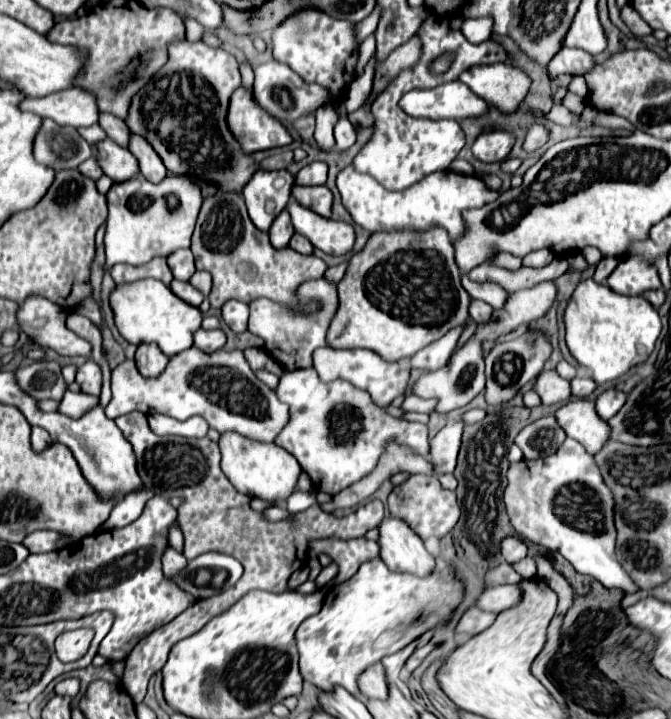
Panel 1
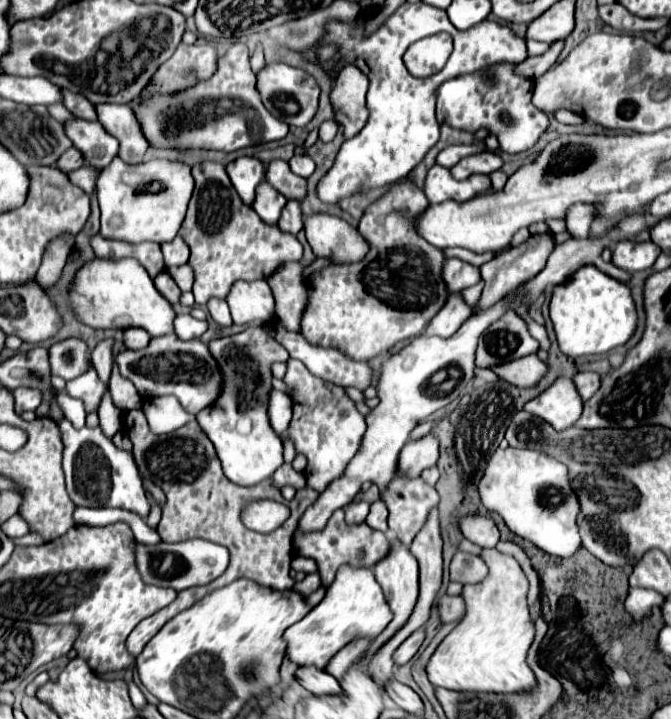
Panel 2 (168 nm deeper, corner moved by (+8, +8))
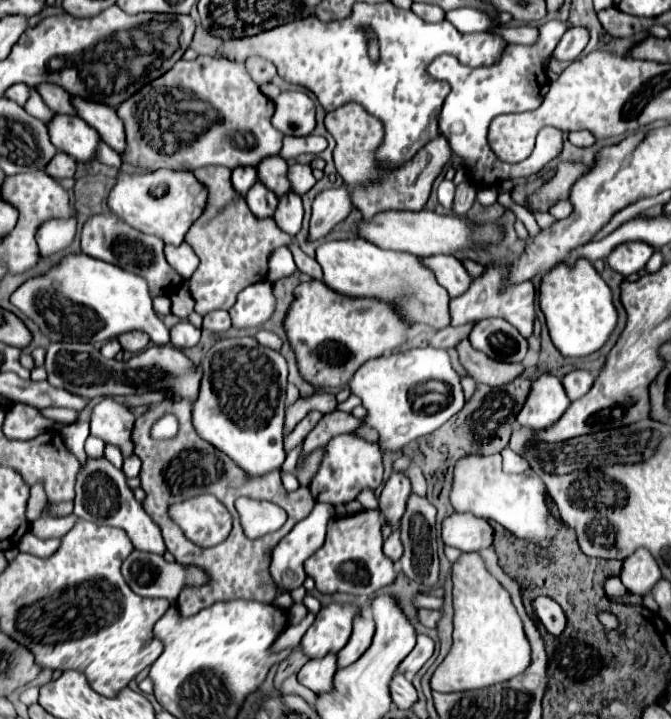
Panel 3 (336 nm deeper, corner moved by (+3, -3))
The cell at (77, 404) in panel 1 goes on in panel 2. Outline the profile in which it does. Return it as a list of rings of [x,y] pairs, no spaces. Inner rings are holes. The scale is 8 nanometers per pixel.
[[[60,394],[58,402],[62,404],[66,420],[70,420],[74,424],[74,428],[82,428],[84,422],[86,422],[86,412],[84,412],[82,400],[76,400],[76,398],[68,396],[68,394]]]

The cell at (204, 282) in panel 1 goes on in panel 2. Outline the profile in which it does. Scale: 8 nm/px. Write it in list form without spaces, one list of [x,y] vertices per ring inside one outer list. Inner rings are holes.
[[[188,264],[184,266],[178,266],[178,268],[168,268],[168,274],[174,278],[174,282],[178,284],[178,288],[182,292],[188,292],[192,290],[192,282],[194,282],[194,272]]]

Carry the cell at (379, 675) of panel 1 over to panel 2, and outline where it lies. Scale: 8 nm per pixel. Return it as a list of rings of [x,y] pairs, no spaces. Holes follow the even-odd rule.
[[[362,636],[362,640],[352,640],[350,644],[346,644],[346,648],[338,650],[330,658],[330,664],[326,666],[326,672],[332,674],[336,680],[342,680],[342,676],[346,674],[346,670],[366,652],[368,644],[370,644],[368,636]]]

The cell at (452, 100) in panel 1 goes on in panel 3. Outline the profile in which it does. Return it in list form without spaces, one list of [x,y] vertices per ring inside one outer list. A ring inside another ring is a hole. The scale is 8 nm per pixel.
[[[547,21],[539,27],[539,43],[535,47],[523,47],[523,45],[507,45],[507,55],[503,55],[503,59],[495,65],[495,67],[479,67],[479,69],[469,69],[469,67],[463,67],[455,57],[449,57],[449,55],[443,55],[439,59],[435,59],[431,63],[431,69],[433,71],[427,71],[427,73],[433,73],[433,79],[445,79],[449,85],[451,85],[451,93],[447,95],[445,103],[443,103],[443,111],[441,111],[441,117],[439,117],[439,131],[441,135],[449,141],[449,147],[455,155],[461,155],[465,159],[465,167],[469,169],[469,179],[473,183],[501,183],[505,179],[511,179],[511,177],[527,177],[535,171],[539,171],[541,167],[545,167],[553,157],[557,157],[561,153],[561,147],[563,147],[563,133],[559,129],[553,129],[553,127],[543,127],[541,133],[537,135],[537,145],[533,149],[533,155],[521,163],[515,163],[515,165],[509,165],[509,163],[503,163],[489,147],[487,143],[487,133],[489,133],[489,125],[493,121],[493,117],[501,115],[501,113],[523,113],[523,111],[533,111],[541,105],[543,101],[543,93],[547,89],[547,73],[543,69],[543,59],[551,57],[551,51],[555,49],[555,43],[561,39],[561,35],[569,29],[567,21]]]

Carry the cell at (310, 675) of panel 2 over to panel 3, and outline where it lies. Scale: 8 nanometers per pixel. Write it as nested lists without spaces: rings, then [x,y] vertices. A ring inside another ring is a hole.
[[[327,655],[327,659],[307,661],[297,673],[297,679],[301,685],[321,695],[333,691],[333,675],[335,675],[335,655]]]

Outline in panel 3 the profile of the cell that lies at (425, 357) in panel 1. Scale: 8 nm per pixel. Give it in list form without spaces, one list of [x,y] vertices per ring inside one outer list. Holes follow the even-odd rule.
[[[487,267],[485,275],[475,279],[475,283],[471,283],[471,287],[463,293],[463,297],[451,299],[449,301],[449,315],[451,315],[451,325],[463,325],[469,321],[477,321],[477,319],[487,319],[487,317],[501,317],[505,321],[509,321],[515,329],[519,329],[525,337],[533,335],[533,321],[535,321],[535,287],[531,281],[527,283],[519,283],[515,287],[509,287],[507,293],[499,293],[499,283],[503,279],[503,275],[507,273],[505,267]]]

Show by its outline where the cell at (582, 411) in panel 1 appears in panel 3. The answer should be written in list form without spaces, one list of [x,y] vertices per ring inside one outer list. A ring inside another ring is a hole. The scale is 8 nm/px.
[[[543,375],[535,381],[535,387],[531,387],[531,395],[527,397],[523,411],[517,415],[517,421],[535,431],[543,431],[555,425],[569,405],[571,401],[567,399],[561,379]]]

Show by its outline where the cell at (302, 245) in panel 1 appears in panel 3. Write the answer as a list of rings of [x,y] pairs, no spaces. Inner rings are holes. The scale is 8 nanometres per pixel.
[[[293,191],[285,197],[279,199],[279,211],[275,211],[275,223],[279,225],[279,229],[283,229],[289,235],[297,235],[301,231],[301,223],[303,223],[303,205],[301,205],[301,197],[295,195]]]

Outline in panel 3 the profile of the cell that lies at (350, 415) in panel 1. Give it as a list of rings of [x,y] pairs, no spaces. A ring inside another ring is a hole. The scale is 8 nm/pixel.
[[[355,433],[335,435],[327,445],[323,445],[323,459],[315,477],[311,479],[311,493],[315,501],[341,505],[357,499],[357,495],[365,489],[377,489],[383,481],[383,465],[381,465],[381,451],[377,443],[371,443]]]

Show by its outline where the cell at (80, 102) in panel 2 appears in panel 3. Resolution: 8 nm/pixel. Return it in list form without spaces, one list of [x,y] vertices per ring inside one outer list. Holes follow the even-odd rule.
[[[43,83],[43,87],[37,87],[37,93],[43,97],[43,101],[61,115],[77,115],[71,95],[63,91],[61,87],[51,87],[49,83]]]

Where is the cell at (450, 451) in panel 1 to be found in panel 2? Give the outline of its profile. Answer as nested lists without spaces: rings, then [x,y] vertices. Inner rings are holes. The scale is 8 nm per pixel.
[[[428,434],[420,440],[408,442],[398,456],[398,476],[420,476],[424,468],[436,466],[438,462],[438,440]]]

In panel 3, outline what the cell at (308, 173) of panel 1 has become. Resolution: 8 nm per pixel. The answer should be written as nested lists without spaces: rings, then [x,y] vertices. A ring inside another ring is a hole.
[[[299,163],[291,165],[289,167],[289,177],[291,177],[293,193],[297,193],[297,195],[305,195],[317,183],[309,165],[299,165]]]

